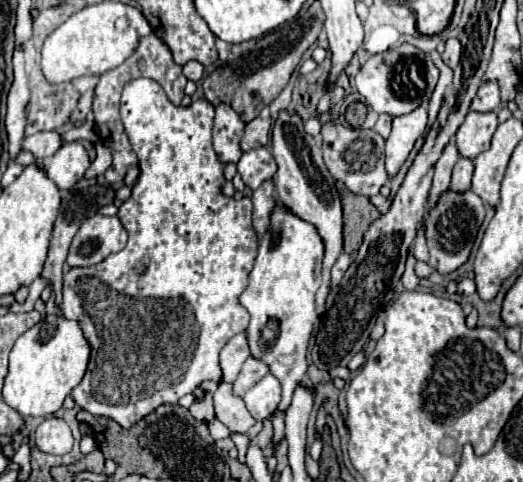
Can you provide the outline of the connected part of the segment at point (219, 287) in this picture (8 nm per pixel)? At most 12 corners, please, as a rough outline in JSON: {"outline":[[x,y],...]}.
{"outline":[[150,78],[120,116],[124,250],[64,274],[74,402],[122,428],[246,330],[250,200],[214,106]]}

